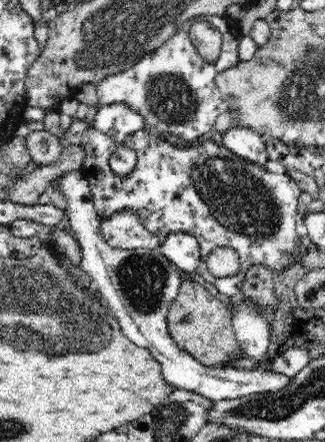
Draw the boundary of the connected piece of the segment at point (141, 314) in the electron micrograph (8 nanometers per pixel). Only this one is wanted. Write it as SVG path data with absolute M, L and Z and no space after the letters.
M80 170L65 172L59 178L51 180L47 189L49 191L55 187L66 196L68 205L66 218L69 219L70 228L82 254L80 267L90 276L94 289L99 292L109 311L119 320L123 334L133 344L147 350L159 362L167 384L173 385L176 390L193 391L210 401L275 392L290 384L289 376L265 371L263 367L254 370L232 366L208 367L177 347L168 333L167 313L171 302L178 296L183 280L183 275L177 273L178 266L163 256L160 247L151 250L145 248L123 250L109 245L100 229L99 215L96 213L91 189Z

